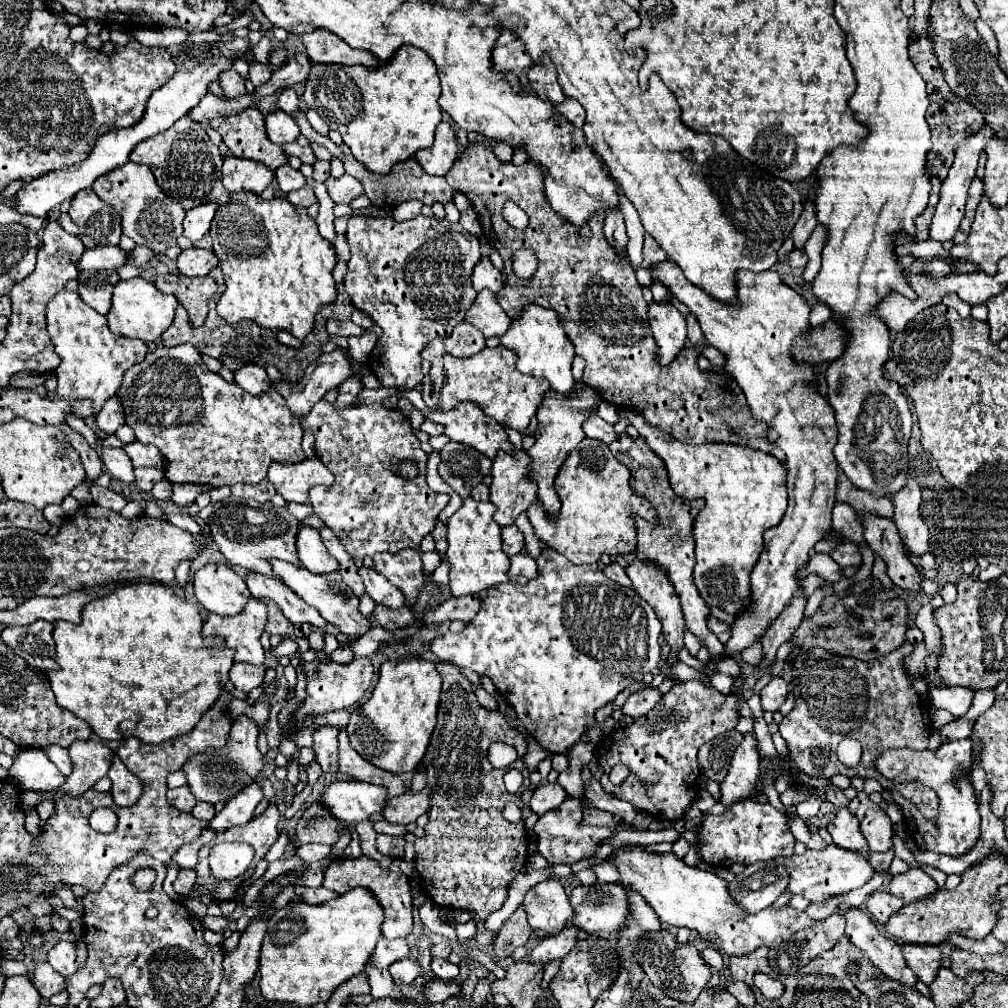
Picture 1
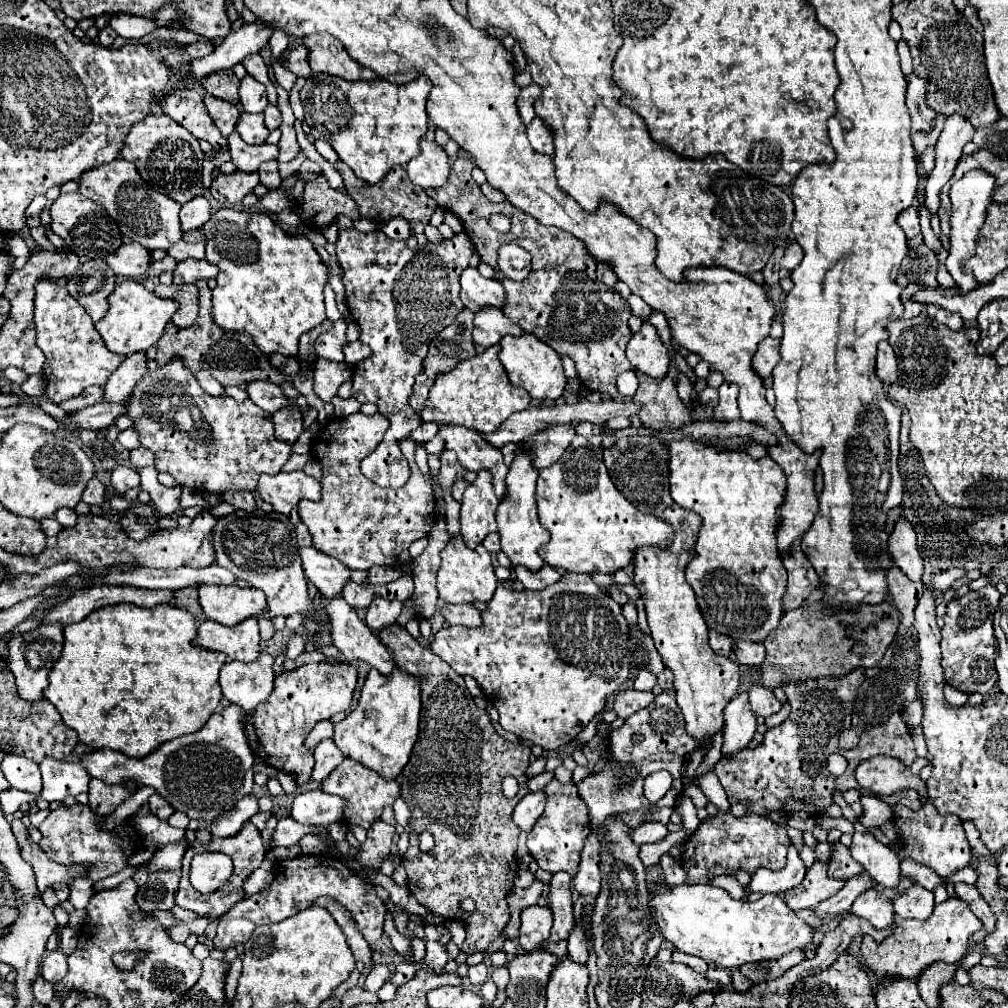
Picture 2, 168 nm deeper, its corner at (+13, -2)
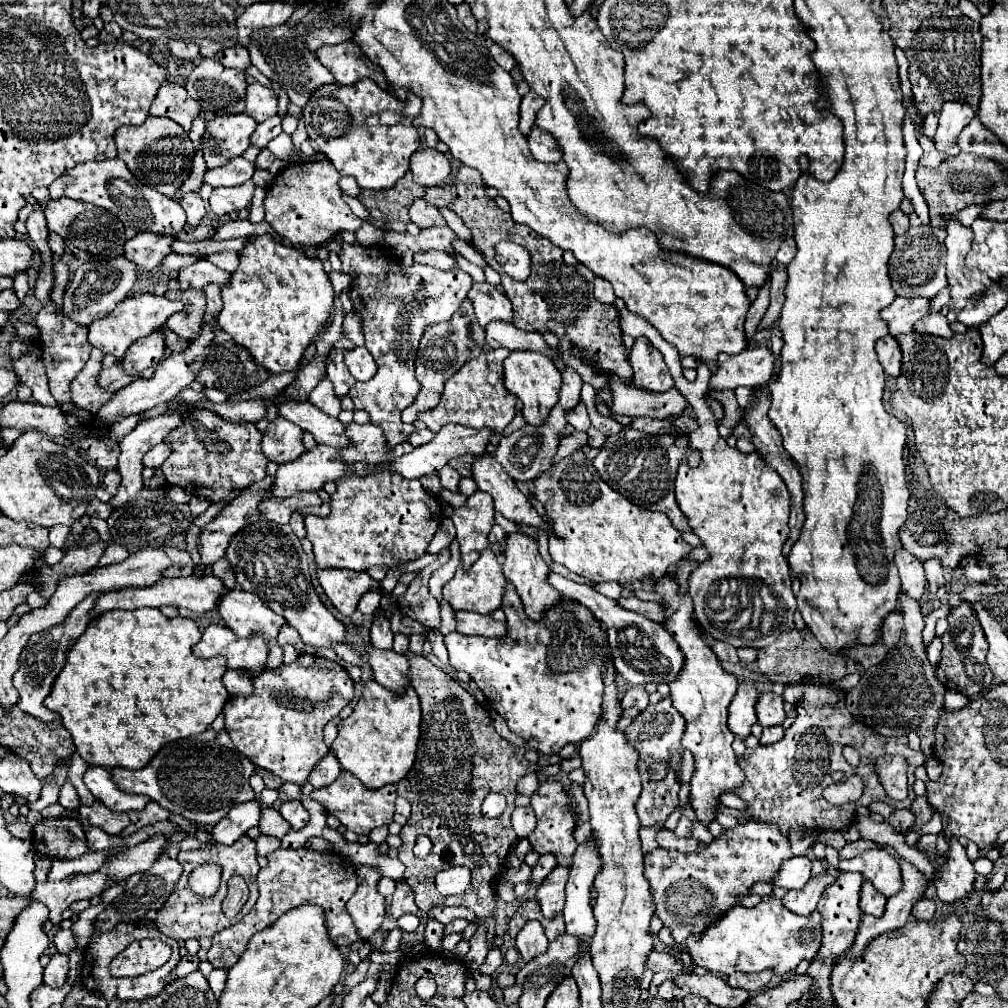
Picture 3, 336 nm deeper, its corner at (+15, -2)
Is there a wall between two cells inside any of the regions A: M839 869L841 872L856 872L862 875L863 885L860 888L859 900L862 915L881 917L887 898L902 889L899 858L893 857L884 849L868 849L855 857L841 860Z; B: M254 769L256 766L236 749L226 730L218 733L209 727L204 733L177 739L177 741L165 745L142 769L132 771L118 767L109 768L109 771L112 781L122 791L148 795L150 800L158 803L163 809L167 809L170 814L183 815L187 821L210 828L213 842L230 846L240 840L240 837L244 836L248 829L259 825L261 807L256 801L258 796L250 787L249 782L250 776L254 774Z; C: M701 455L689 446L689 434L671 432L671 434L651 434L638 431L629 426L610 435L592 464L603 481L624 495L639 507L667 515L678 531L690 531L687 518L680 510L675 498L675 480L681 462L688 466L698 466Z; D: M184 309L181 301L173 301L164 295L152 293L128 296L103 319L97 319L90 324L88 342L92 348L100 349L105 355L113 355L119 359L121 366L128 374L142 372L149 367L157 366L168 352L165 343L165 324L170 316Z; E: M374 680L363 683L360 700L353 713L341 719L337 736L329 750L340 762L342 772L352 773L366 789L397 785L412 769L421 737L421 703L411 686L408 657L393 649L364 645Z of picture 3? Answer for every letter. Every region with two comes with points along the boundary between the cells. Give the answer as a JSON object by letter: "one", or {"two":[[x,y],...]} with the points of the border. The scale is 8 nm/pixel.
{"A":{"two":[[863,881],[867,880],[887,897]]},"B":{"two":[[255,799],[235,804],[210,828]]},"C":"one","D":{"two":[[164,326],[137,339],[127,349],[120,361]]},"E":{"two":[[374,680],[398,694],[403,693],[411,686]]}}

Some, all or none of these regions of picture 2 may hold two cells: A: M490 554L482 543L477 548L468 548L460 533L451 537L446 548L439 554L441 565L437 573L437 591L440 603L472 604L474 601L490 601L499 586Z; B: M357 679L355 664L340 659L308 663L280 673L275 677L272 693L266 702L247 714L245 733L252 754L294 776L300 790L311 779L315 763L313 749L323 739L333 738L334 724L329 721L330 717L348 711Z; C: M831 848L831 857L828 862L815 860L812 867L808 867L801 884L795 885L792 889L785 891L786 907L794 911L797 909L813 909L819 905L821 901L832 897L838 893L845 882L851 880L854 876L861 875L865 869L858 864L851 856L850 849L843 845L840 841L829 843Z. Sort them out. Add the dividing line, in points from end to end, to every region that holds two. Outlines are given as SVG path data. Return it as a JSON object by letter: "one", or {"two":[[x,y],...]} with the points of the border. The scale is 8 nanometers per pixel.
{"A":"one","B":{"two":[[328,720],[320,720],[305,736],[302,743],[312,750]]},"C":{"two":[[827,862],[828,874],[831,877],[838,877],[845,881]]}}

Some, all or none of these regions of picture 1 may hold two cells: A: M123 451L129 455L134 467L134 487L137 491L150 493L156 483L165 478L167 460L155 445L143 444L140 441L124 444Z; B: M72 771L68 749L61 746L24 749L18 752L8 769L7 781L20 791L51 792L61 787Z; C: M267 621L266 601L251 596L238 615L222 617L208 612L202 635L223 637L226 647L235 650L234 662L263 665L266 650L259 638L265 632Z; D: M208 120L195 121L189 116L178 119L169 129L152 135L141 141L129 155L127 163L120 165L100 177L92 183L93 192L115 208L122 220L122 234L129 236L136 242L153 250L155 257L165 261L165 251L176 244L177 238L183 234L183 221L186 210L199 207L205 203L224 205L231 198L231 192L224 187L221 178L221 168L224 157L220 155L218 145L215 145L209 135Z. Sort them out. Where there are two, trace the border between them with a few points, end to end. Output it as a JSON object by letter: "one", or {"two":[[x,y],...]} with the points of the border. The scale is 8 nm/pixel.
{"A":{"two":[[134,468],[146,466],[163,470]]},"B":{"two":[[42,749],[53,764],[65,778]]},"C":"one","D":{"two":[[130,160],[146,164],[150,168],[155,181],[185,210]]}}

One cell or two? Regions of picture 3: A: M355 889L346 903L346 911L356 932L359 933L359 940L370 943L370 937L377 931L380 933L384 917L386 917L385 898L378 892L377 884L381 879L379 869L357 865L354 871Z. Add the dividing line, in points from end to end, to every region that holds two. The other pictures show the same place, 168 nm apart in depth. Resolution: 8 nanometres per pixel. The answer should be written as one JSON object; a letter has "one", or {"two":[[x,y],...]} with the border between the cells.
{"A":"one"}

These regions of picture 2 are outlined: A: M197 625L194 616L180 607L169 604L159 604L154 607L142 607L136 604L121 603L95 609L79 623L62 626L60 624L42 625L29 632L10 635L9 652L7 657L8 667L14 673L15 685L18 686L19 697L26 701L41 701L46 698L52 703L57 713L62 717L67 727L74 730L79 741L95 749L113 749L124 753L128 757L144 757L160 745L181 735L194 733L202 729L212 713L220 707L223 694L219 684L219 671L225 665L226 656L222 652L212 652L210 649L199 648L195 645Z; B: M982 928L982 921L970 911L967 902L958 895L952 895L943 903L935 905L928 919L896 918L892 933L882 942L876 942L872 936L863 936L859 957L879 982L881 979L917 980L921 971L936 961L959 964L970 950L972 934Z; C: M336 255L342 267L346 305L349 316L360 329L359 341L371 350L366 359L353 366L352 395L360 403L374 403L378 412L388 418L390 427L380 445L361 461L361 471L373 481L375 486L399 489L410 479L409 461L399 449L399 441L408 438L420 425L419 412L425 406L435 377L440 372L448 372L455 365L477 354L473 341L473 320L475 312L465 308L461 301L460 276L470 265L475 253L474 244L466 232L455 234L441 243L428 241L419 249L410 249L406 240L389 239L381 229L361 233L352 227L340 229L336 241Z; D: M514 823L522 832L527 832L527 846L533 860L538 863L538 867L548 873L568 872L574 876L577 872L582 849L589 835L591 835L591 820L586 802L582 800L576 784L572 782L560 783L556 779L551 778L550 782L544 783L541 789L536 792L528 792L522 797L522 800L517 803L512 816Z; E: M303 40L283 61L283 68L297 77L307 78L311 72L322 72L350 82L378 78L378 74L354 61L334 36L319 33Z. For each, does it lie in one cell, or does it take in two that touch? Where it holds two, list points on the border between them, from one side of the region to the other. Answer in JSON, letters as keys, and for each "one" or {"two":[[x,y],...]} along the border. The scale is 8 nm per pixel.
{"A":{"two":[[64,626],[62,630],[61,651],[49,668],[48,683],[42,692],[43,697]]},"B":"one","C":{"two":[[465,308],[429,343],[420,370],[414,376],[407,403],[418,414]]},"D":{"two":[[541,789],[546,795],[545,805],[543,811],[527,832]]},"E":{"two":[[303,42],[306,57],[311,71]]}}

